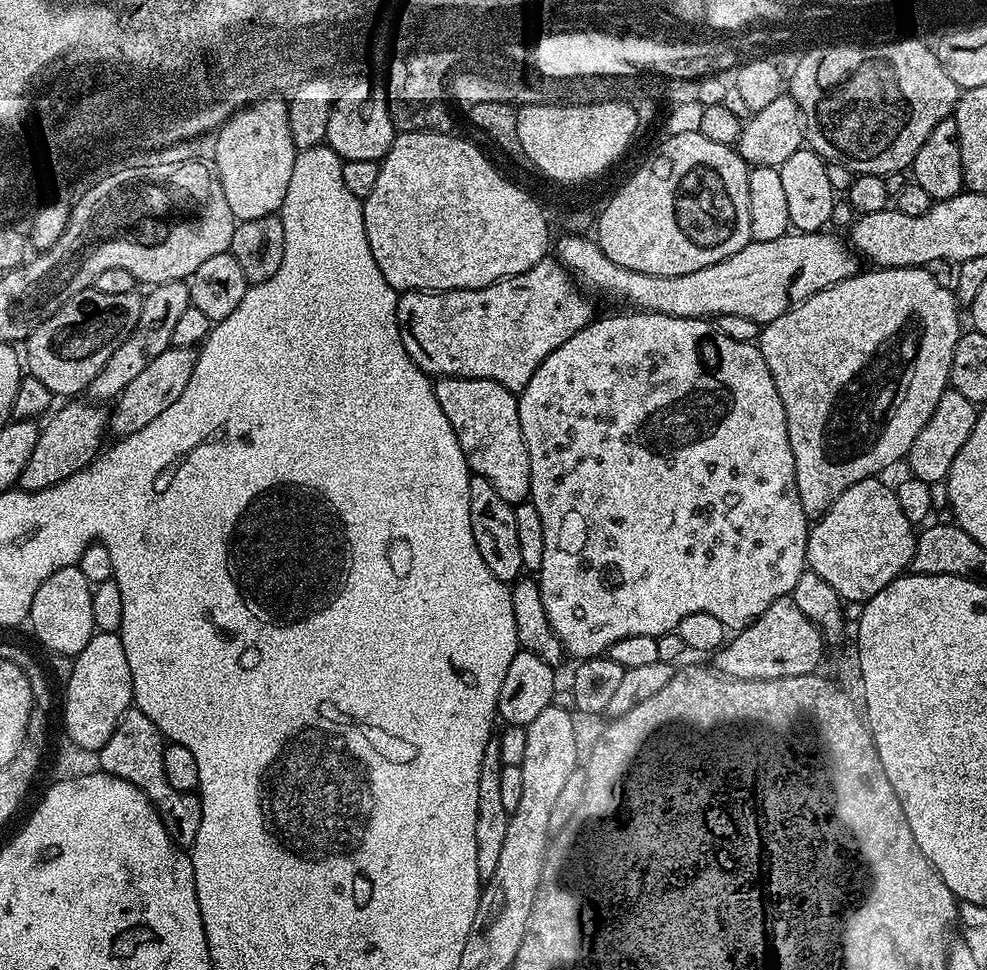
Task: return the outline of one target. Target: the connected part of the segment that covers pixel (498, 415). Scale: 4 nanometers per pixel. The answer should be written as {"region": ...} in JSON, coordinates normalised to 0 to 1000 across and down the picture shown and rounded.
{"region":[[[463,388],[443,391],[440,403],[442,416],[448,419],[450,431],[460,439],[460,447],[464,447],[464,460],[468,460],[468,468],[472,468],[475,488],[492,493],[507,512],[513,513],[513,518],[520,522],[532,519],[537,511],[537,472],[527,442],[524,405],[499,392],[466,392]]]}

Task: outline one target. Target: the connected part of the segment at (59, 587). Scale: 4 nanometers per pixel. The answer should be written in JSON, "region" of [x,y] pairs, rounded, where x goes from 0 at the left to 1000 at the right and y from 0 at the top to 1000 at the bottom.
{"region":[[[76,581],[55,588],[55,592],[51,592],[51,596],[39,604],[39,612],[34,612],[34,621],[28,630],[27,642],[32,643],[33,654],[50,668],[50,673],[75,678],[85,669],[87,662],[91,662],[97,652],[93,607],[94,603],[89,601],[87,592],[83,592]]]}

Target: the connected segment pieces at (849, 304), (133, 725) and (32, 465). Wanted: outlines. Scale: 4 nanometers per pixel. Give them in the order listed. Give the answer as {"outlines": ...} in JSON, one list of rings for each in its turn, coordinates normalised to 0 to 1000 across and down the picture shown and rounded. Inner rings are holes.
{"outlines":[[[[939,275],[930,276],[888,276],[883,280],[868,279],[867,284],[857,287],[840,297],[829,299],[820,309],[815,309],[800,319],[796,324],[784,328],[779,334],[769,339],[768,358],[772,369],[776,369],[776,377],[780,377],[780,386],[784,390],[784,398],[788,398],[788,410],[792,410],[792,423],[796,423],[796,443],[800,447],[800,464],[804,464],[804,493],[809,497],[809,513],[813,513],[813,526],[821,534],[830,534],[853,509],[853,505],[861,505],[865,497],[873,497],[882,491],[891,492],[892,487],[904,482],[920,469],[922,460],[926,460],[926,452],[934,447],[934,439],[942,435],[942,427],[950,419],[954,406],[961,403],[963,373],[967,373],[967,357],[971,357],[971,348],[975,345],[973,338],[973,322],[968,300],[960,297]]],[[[135,728],[122,737],[116,757],[111,757],[109,764],[99,772],[99,792],[111,800],[131,804],[133,808],[140,810],[140,814],[144,814],[144,819],[148,819],[148,823],[157,831],[174,867],[190,876],[194,875],[197,864],[201,864],[201,852],[205,852],[205,831],[202,820],[181,816],[176,814],[176,810],[172,810],[172,806],[168,806],[167,770],[168,764],[160,748],[156,748],[156,744],[148,740],[148,736],[144,736],[141,730]]],[[[81,410],[74,411],[66,415],[69,416],[66,421],[58,420],[48,430],[49,438],[46,436],[42,440],[39,460],[34,460],[34,468],[26,485],[22,485],[20,490],[19,502],[23,506],[37,507],[51,501],[59,501],[59,497],[79,489],[97,473],[103,462],[101,457],[105,454],[105,445],[107,449],[107,442],[111,437],[111,429],[108,424],[105,426],[101,422],[104,420],[100,415],[84,416],[83,413]]]]}

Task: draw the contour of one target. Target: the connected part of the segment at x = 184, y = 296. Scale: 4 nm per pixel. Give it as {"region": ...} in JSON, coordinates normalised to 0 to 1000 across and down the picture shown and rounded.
{"region":[[[177,289],[151,296],[144,305],[140,336],[134,341],[132,348],[128,348],[128,353],[124,353],[124,357],[116,361],[111,373],[107,373],[107,377],[97,387],[95,394],[91,394],[87,402],[88,407],[93,407],[90,409],[97,414],[117,413],[124,406],[124,402],[128,402],[128,398],[132,398],[132,394],[136,394],[136,390],[140,390],[140,386],[144,386],[144,381],[148,381],[148,377],[152,377],[152,373],[160,369],[160,365],[174,358],[176,335],[190,316],[193,310],[187,290]]]}

